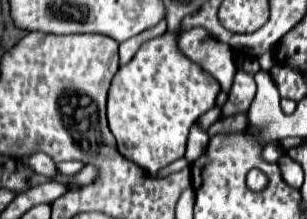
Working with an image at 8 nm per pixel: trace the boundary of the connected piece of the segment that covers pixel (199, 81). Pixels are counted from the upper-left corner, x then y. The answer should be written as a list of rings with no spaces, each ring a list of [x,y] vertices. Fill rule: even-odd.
[[[165,33],[143,43],[137,55],[119,67],[107,99],[109,129],[117,139],[121,155],[149,175],[157,175],[161,167],[183,157],[189,127],[215,107],[219,91],[221,87],[213,77],[179,53],[177,35]]]

